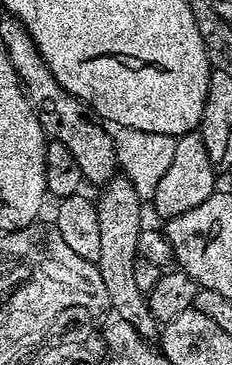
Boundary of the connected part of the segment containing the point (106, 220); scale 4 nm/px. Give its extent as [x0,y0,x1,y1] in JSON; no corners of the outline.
[97,176,161,340]

